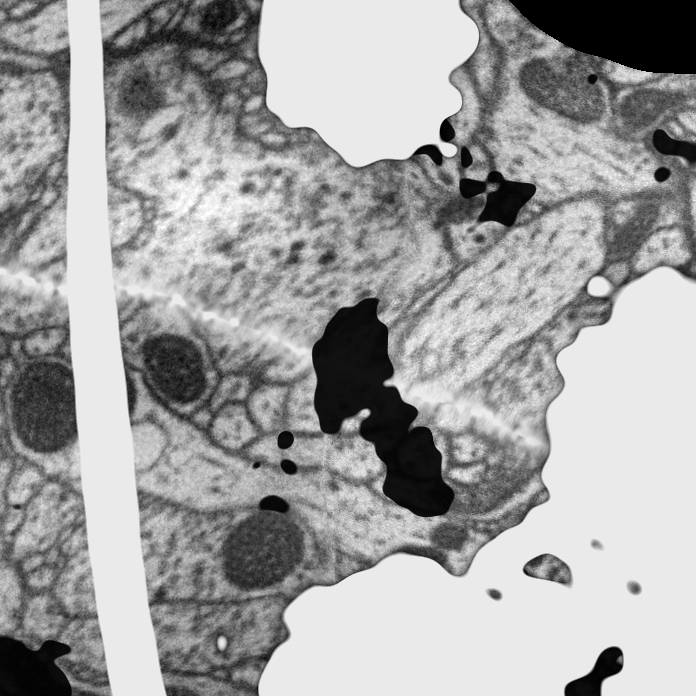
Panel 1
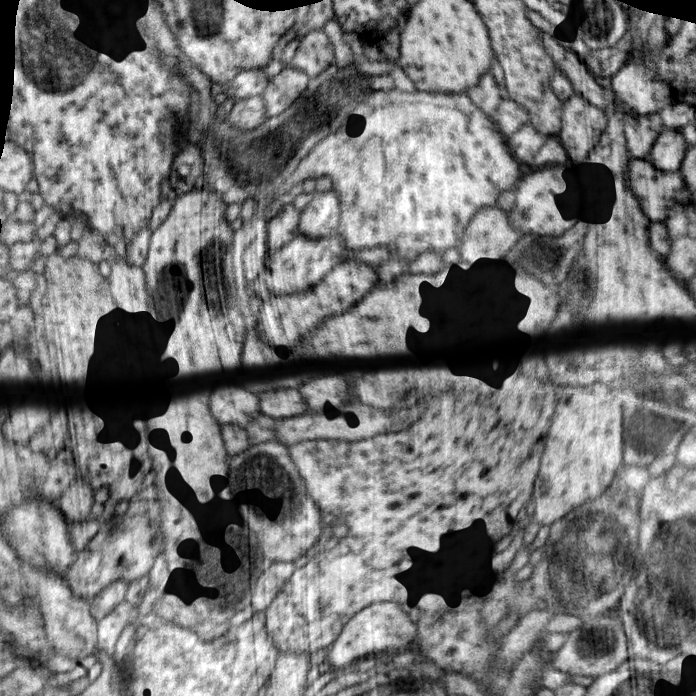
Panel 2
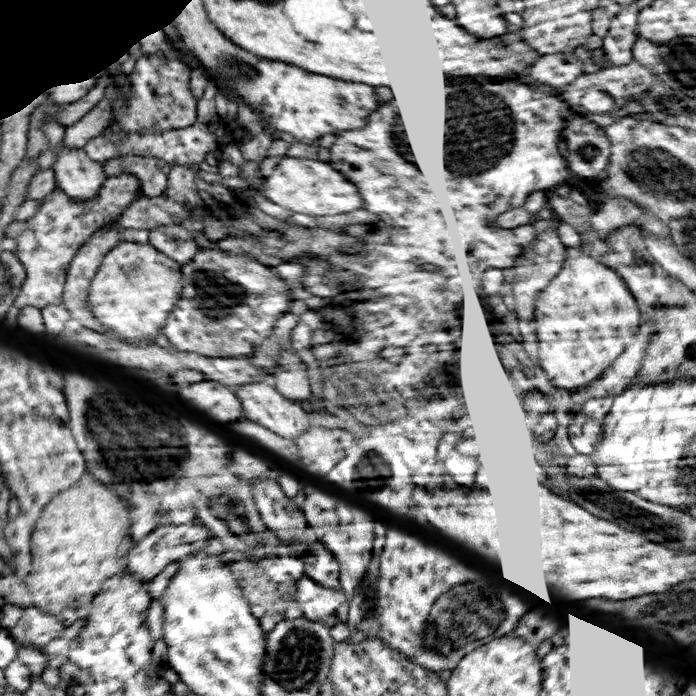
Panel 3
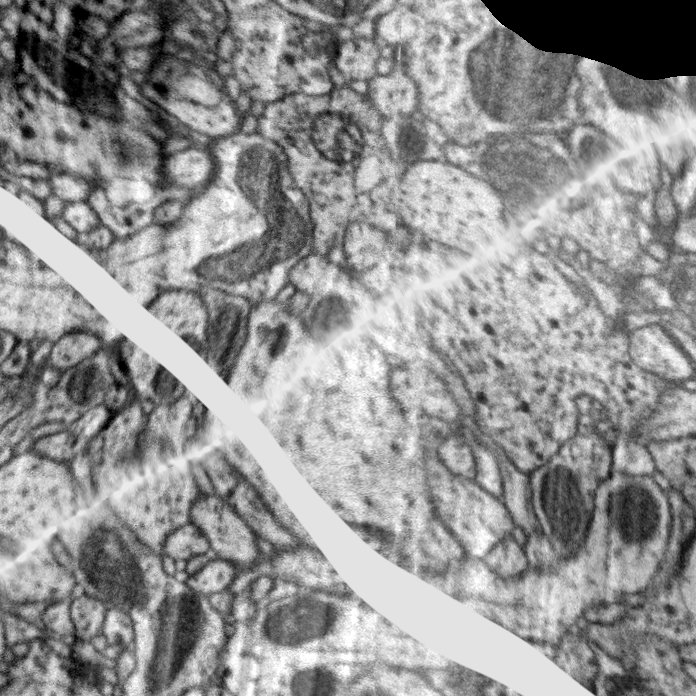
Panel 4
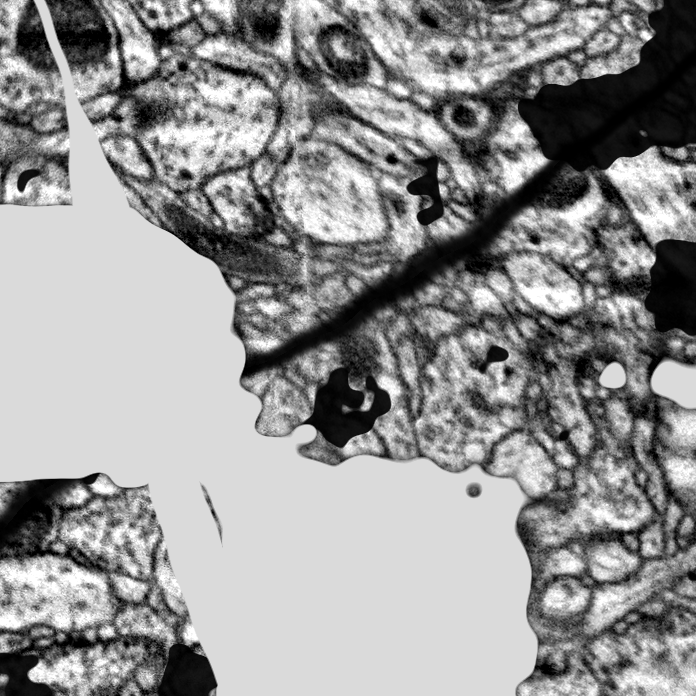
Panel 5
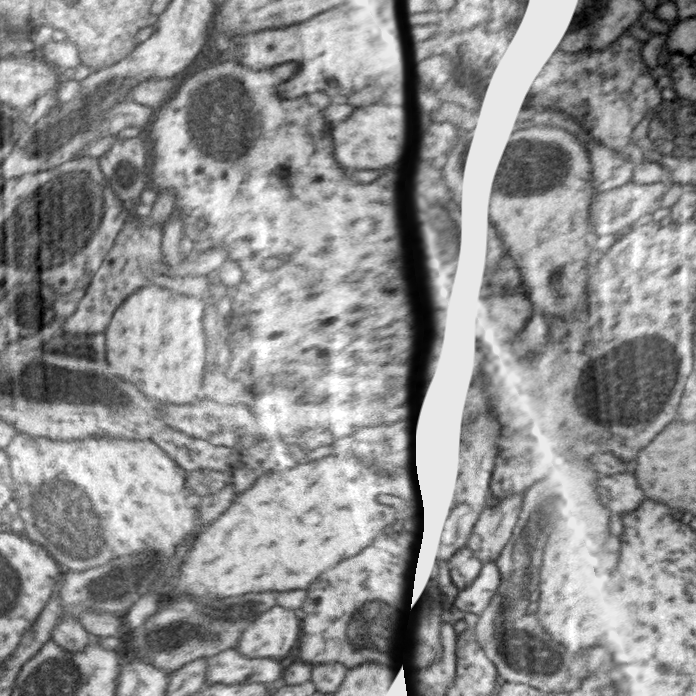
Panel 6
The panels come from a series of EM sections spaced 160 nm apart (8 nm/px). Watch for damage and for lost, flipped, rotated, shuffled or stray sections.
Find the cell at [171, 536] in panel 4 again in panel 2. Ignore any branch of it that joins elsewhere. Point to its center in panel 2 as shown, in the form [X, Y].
[318, 218]

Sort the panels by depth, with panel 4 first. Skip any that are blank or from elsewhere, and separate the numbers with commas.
4, 2, 1, 6, 3, 5

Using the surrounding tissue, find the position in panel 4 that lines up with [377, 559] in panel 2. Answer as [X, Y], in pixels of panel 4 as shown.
[590, 364]

